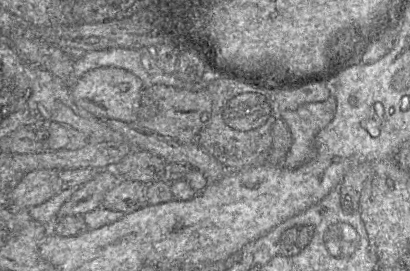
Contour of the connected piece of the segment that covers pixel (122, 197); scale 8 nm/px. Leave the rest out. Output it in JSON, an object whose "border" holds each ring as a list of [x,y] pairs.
{"border":[[[122,179],[105,194],[100,206],[128,214],[146,205],[147,185],[136,180]]]}

